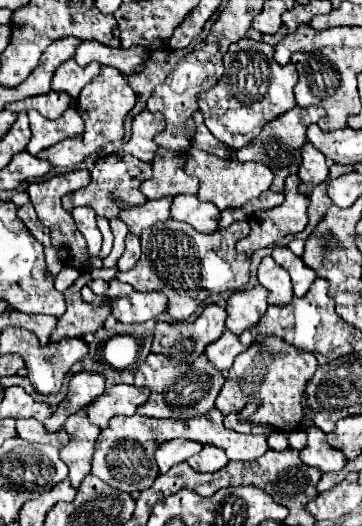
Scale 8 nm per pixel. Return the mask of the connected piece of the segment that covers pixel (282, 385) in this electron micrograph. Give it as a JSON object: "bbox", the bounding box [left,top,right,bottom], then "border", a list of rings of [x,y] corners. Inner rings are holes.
{"bbox":[216,337,318,433],"border":[[[268,337],[262,343],[252,343],[248,351],[236,357],[232,369],[226,375],[226,383],[216,399],[216,409],[222,413],[238,413],[244,405],[256,401],[258,411],[252,415],[254,423],[272,425],[282,433],[292,433],[302,421],[300,397],[304,385],[310,381],[318,363],[312,353],[298,351],[294,345],[284,343],[280,337]]]}

